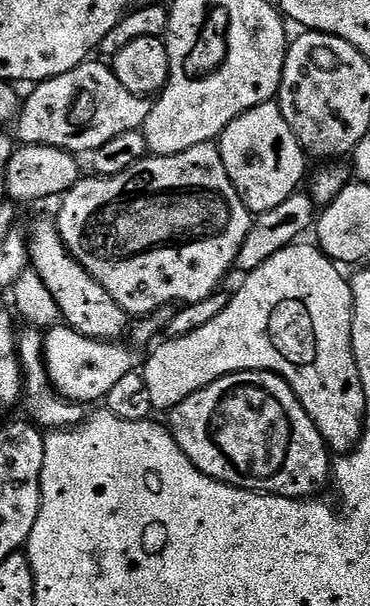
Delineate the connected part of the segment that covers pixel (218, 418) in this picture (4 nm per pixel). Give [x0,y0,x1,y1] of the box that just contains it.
[170,371,330,501]

